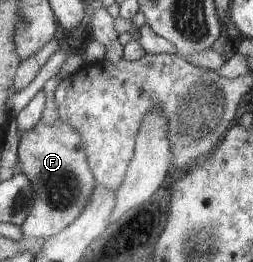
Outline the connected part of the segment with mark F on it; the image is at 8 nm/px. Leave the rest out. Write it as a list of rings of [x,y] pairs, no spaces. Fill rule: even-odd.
[[[60,119],[52,125],[38,123],[32,131],[26,131],[22,135],[19,143],[19,163],[22,163],[23,173],[28,175],[28,179],[32,181],[32,187],[34,187],[34,205],[30,211],[30,217],[21,225],[23,235],[40,239],[58,235],[80,217],[82,211],[86,209],[86,205],[90,203],[90,197],[97,186],[96,179],[90,169],[89,159],[82,149],[80,131],[70,127],[69,123],[62,123]]]

